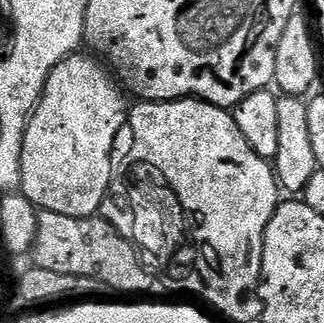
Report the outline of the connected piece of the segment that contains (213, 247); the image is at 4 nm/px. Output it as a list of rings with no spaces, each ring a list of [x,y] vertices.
[[[170,99],[167,101],[136,101],[131,104],[128,112],[127,130],[132,130],[132,152],[129,153],[128,172],[124,179],[128,182],[128,189],[131,193],[128,207],[132,210],[132,231],[131,238],[135,246],[145,256],[153,255],[158,262],[164,266],[168,274],[168,283],[176,291],[185,291],[189,297],[201,299],[206,297],[212,299],[212,303],[220,303],[220,299],[260,299],[260,274],[262,273],[262,249],[266,229],[274,217],[276,208],[282,202],[282,188],[276,182],[276,172],[269,160],[258,157],[246,137],[238,130],[231,110],[223,107],[216,107],[213,103],[205,103],[203,99]]]

